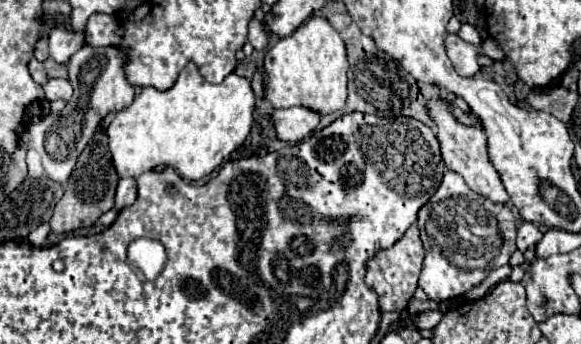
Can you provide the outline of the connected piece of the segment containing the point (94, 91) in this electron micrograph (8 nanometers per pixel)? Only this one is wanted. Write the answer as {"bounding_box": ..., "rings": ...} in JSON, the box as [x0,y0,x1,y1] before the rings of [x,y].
{"bounding_box":[22,46,134,184],"rings":[[[82,46],[68,62],[68,80],[74,86],[74,96],[66,104],[66,110],[58,114],[58,122],[44,132],[42,138],[30,138],[28,140],[28,128],[22,132],[22,144],[26,148],[34,148],[42,156],[42,166],[46,170],[46,176],[64,184],[78,160],[78,154],[84,150],[92,134],[96,132],[100,120],[116,110],[120,112],[134,100],[134,86],[128,82],[124,66],[126,66],[126,52],[120,46]]]}

